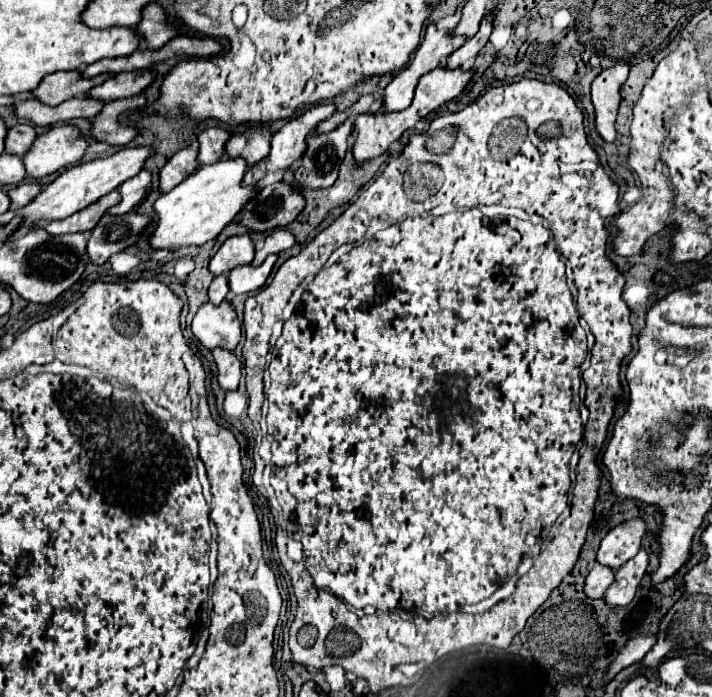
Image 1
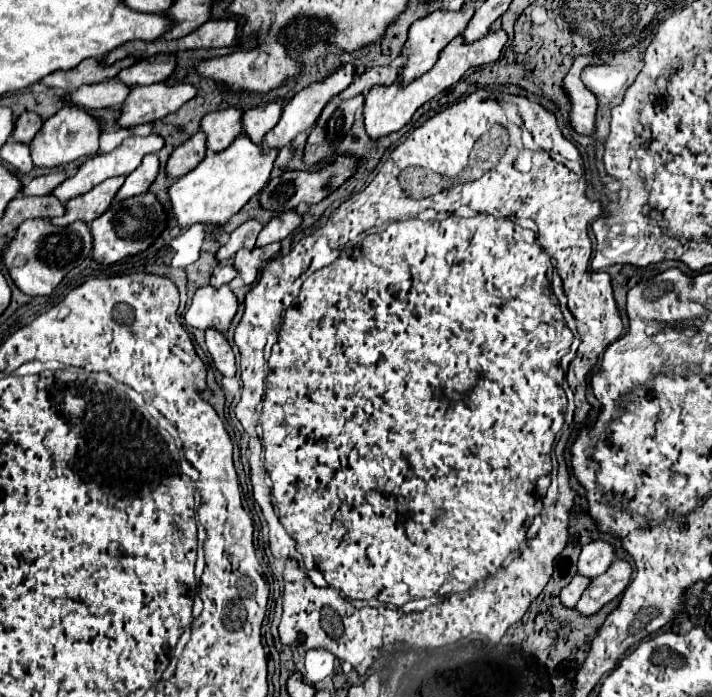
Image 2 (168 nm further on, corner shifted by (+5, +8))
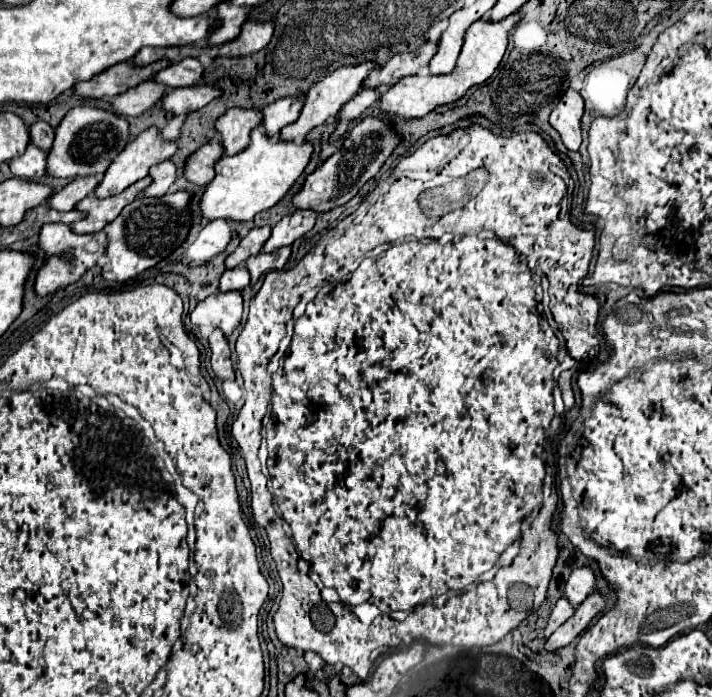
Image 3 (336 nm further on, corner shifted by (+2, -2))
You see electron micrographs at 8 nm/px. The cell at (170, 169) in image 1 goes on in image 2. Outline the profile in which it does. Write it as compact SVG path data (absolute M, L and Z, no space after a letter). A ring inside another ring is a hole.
M198 132L172 152L166 172L170 178L180 178L190 170L194 170L204 160L204 156L206 156L206 138L204 132Z

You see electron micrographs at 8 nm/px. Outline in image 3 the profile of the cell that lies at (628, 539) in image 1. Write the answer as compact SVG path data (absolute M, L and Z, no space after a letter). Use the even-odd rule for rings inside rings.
M581 566L571 572L567 584L565 584L565 596L569 598L571 604L579 606L593 590L595 590L597 576L591 566Z

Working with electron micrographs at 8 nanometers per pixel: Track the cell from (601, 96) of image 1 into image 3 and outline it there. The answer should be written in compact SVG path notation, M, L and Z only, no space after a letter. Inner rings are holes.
M567 88L561 96L559 104L551 112L551 126L559 132L567 150L579 150L581 146L581 118L585 112L585 104L579 92Z

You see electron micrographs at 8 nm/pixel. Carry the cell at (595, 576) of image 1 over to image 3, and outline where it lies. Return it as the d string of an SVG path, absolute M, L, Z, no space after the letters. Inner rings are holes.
M561 598L555 604L555 608L553 608L551 616L549 616L549 622L547 622L547 628L545 628L545 636L551 636L573 612L575 612L575 606L571 602L567 602L567 598Z

